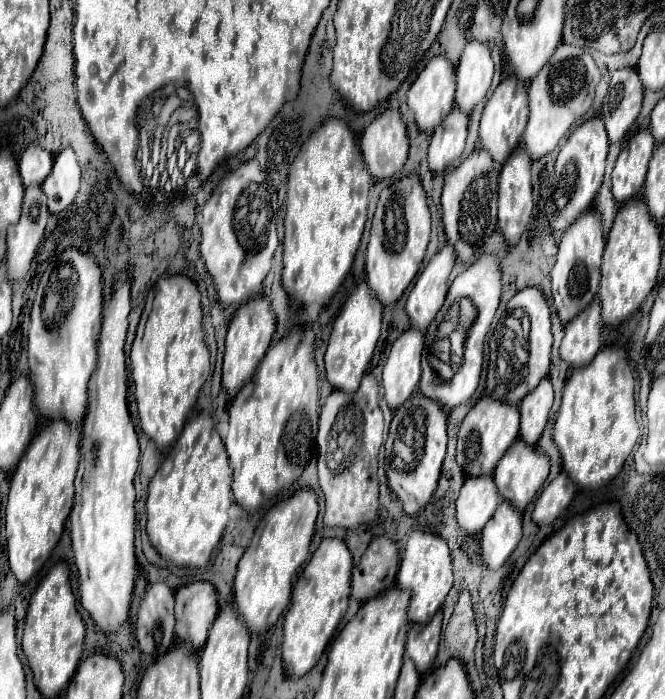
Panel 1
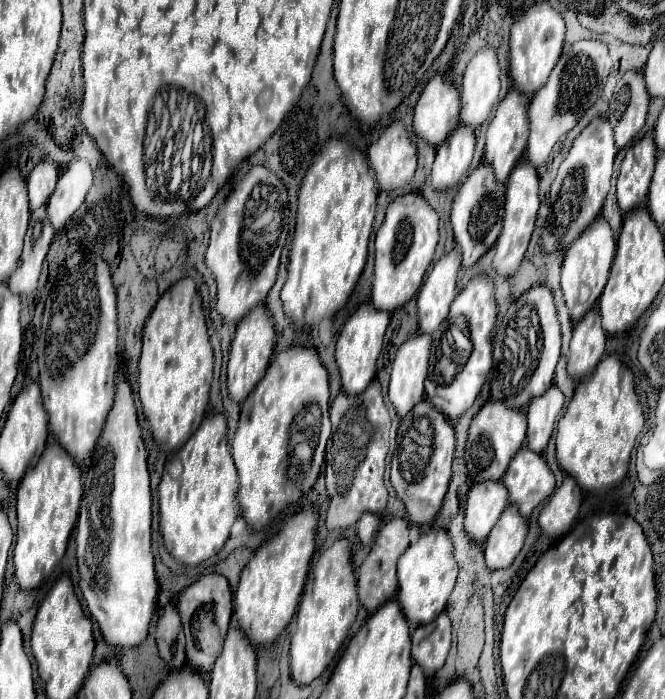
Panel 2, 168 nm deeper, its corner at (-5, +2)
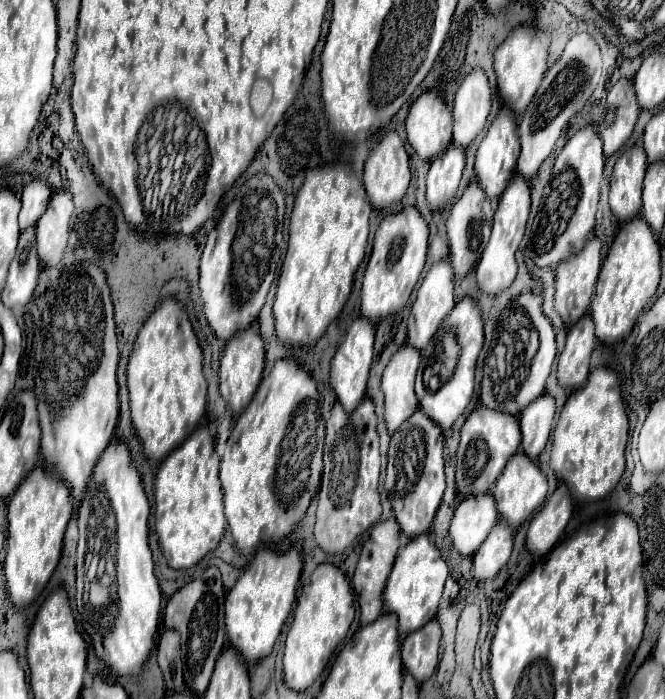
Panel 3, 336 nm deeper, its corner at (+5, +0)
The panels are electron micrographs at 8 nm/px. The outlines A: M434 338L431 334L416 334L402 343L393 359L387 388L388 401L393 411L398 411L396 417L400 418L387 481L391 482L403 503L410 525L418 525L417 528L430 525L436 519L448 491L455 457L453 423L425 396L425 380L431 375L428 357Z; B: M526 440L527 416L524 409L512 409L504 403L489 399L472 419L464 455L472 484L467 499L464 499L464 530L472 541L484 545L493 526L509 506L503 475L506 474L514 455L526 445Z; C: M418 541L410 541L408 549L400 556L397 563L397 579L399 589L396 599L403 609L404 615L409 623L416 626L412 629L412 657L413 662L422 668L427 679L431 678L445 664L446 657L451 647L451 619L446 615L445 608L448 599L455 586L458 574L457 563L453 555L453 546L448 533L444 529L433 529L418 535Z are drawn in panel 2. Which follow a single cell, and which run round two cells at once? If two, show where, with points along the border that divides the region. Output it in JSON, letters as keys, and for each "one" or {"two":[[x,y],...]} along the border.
{"A":{"two":[[426,397],[422,398],[400,419]]},"B":{"two":[[502,480],[486,480],[472,485]]},"C":{"two":[[444,612],[440,612],[430,622],[416,626]]}}

